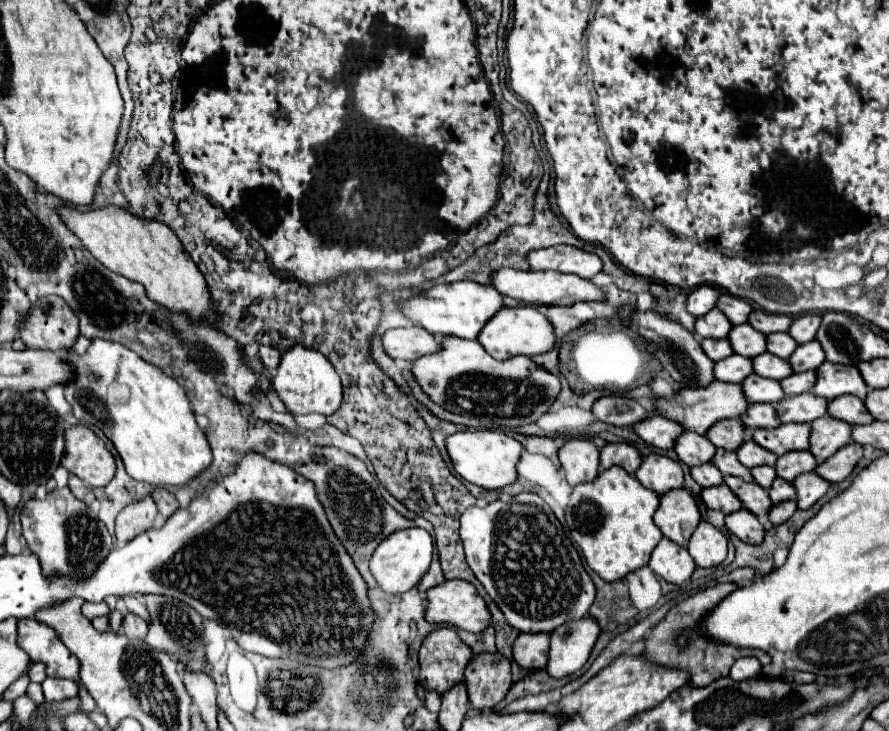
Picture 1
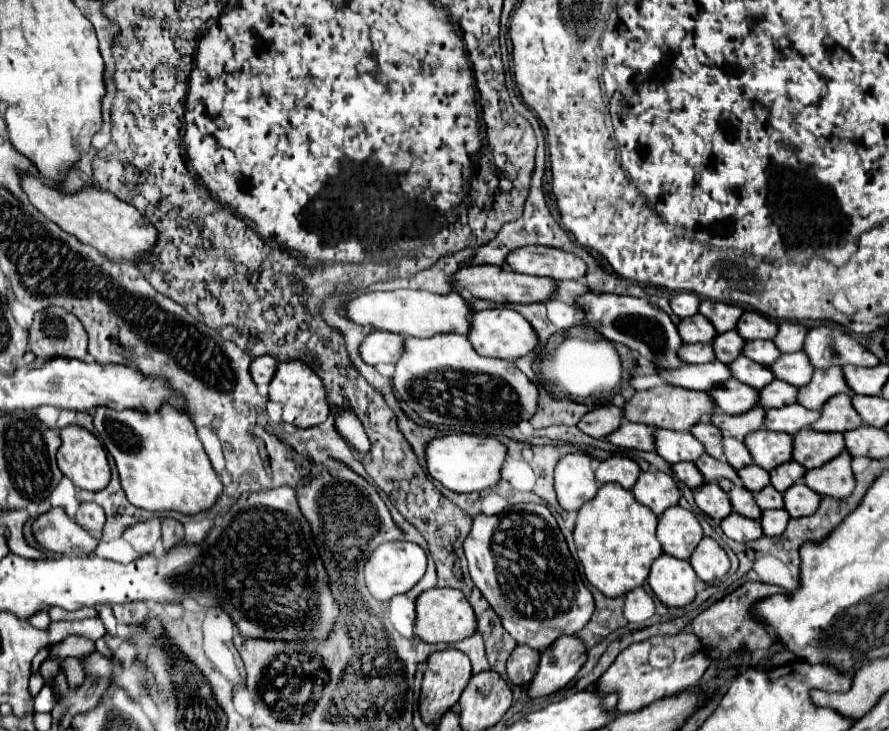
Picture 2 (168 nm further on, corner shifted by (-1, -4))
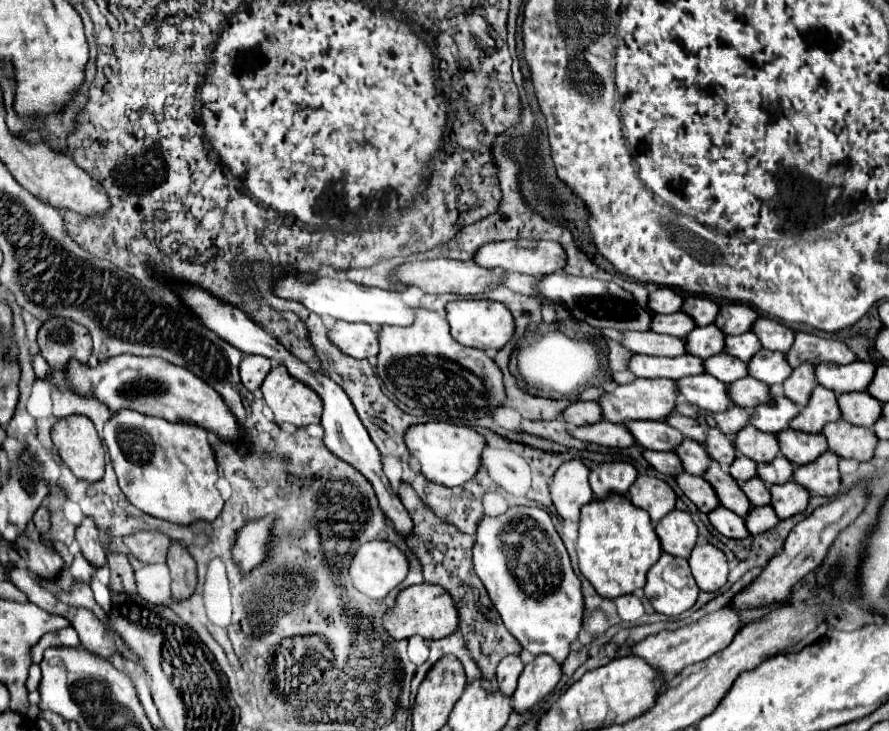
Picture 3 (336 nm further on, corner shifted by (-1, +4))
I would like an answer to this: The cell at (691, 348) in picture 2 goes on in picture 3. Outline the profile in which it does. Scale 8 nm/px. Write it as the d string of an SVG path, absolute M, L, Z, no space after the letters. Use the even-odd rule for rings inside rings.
M622 332L622 346L634 354L648 356L680 356L684 354L684 342L676 336L664 336L656 332Z

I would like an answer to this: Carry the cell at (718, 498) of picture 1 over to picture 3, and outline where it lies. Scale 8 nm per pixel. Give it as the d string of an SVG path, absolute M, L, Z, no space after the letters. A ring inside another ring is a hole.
M678 474L674 476L674 480L678 482L680 490L696 504L696 508L704 514L708 514L712 508L716 508L720 502L716 500L716 494L712 492L710 484L702 478L702 476L692 476L692 474Z

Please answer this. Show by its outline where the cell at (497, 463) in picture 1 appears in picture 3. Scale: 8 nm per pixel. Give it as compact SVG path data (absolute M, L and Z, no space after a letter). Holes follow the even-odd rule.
M428 422L428 424L414 424L404 434L404 444L410 454L420 462L422 474L442 486L462 486L480 468L480 454L484 450L484 438L468 428L468 426L454 426L448 422Z

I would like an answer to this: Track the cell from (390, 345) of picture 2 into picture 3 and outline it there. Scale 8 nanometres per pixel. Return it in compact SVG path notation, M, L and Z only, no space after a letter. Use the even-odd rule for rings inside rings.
M336 320L332 328L328 328L328 340L344 354L352 358L370 358L376 356L376 330L368 324L350 324L344 320Z

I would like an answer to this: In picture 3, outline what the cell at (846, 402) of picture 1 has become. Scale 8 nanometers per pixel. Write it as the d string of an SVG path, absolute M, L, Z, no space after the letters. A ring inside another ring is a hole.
M816 386L812 390L812 396L810 396L806 408L800 412L800 416L792 418L792 422L788 426L792 430L818 434L824 428L824 424L836 422L836 420L840 420L840 410L836 408L836 394Z

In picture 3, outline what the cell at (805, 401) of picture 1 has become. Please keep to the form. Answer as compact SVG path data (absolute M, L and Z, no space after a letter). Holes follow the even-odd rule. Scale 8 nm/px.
M772 388L772 404L758 404L750 416L750 424L762 432L776 434L788 428L788 422L800 412L792 400L788 400L780 388Z

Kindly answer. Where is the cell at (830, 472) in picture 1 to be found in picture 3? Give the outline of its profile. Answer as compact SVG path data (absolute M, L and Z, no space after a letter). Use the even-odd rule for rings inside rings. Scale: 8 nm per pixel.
M824 452L810 464L798 466L792 480L816 496L834 496L840 490L840 472L834 452Z

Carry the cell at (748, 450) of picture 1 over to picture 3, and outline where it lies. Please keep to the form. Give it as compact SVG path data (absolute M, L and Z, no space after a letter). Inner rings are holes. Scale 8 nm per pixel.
M706 428L706 442L704 448L712 460L718 464L730 466L736 458L736 452L732 452L732 438L724 436L718 428Z

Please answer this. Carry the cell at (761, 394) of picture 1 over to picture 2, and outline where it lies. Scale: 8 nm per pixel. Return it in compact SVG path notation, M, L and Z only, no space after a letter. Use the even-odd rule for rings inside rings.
M728 380L728 384L722 384L720 388L714 388L712 398L716 402L716 408L726 414L742 414L754 408L760 402L760 392L740 380Z

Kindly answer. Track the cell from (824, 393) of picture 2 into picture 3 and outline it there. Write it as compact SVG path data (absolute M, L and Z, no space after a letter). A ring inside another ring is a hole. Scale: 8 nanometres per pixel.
M802 364L784 380L784 396L804 408L814 386L816 380L812 380L812 364Z

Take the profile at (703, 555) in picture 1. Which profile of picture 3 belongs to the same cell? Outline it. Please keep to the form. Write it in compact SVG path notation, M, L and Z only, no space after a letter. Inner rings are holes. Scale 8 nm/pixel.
M698 544L690 556L692 576L702 592L718 592L728 580L728 560L712 544Z

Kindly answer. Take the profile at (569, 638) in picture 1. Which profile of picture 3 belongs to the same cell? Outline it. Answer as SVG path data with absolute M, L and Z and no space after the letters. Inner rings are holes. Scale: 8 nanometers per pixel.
M536 656L530 664L526 664L518 678L516 692L512 694L512 710L516 714L526 714L556 688L560 674L560 664L556 664L550 656Z

